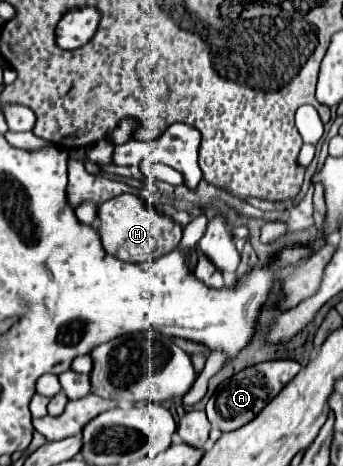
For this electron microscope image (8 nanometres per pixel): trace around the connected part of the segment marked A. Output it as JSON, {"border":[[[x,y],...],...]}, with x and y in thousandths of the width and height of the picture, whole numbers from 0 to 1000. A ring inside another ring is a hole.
{"border":[[[790,773],[679,803],[668,815],[638,824],[627,845],[609,854],[603,863],[609,906],[633,914],[644,927],[697,923],[703,914],[732,906],[778,871],[778,858],[796,858],[866,807],[872,794],[878,785],[860,773]]]}

